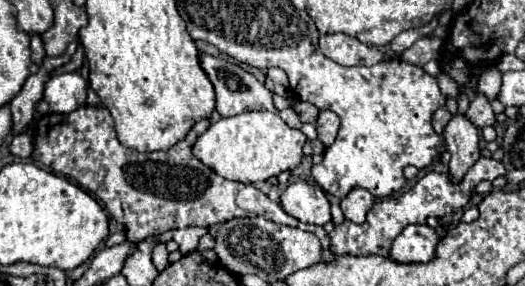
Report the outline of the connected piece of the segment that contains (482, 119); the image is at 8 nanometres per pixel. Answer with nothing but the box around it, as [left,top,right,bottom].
[466,94,496,128]

